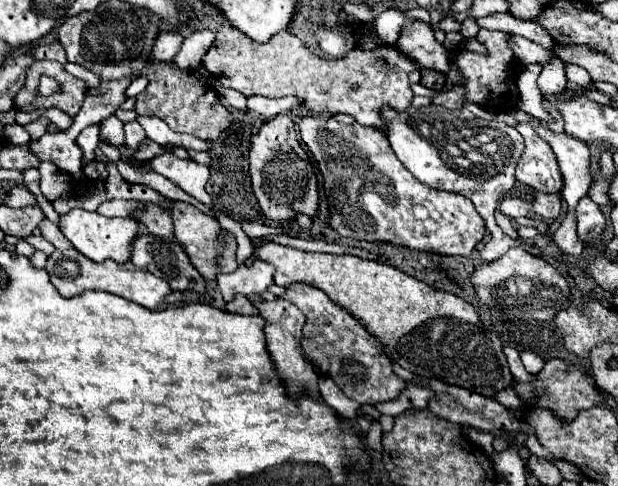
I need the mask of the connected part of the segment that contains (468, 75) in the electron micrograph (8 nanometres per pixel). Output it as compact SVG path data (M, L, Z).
M481 28L477 34L477 42L481 42L487 48L487 54L479 54L479 52L471 52L463 46L459 46L453 52L453 66L459 70L461 74L461 82L455 84L449 92L437 94L433 98L433 104L445 106L449 110L461 110L467 102L477 104L481 108L495 108L495 112L509 112L515 110L515 106L521 100L521 94L517 90L517 78L519 78L519 68L515 64L514 54L509 48L507 42L507 34L503 32L495 32L495 30L487 30Z

